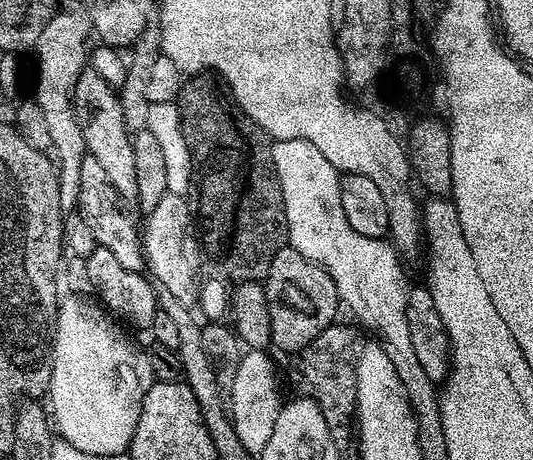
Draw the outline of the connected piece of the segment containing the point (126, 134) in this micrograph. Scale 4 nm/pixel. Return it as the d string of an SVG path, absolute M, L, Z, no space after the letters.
M92 68L83 69L80 79L76 79L74 114L76 123L80 123L80 131L84 135L87 154L94 157L96 163L100 163L104 175L108 175L108 183L116 187L123 202L137 202L136 162L132 156L131 130L127 129L124 123L124 111L120 107L116 90L104 83L104 79L100 79L100 75L96 75Z

